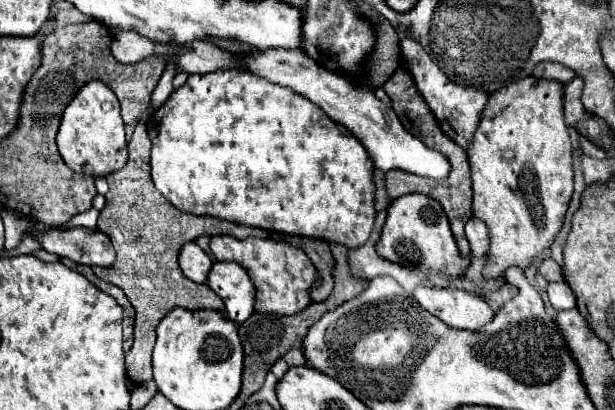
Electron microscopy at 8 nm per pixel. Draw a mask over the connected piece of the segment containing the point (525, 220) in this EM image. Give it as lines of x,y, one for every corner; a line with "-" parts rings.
526,77
508,87
502,87
490,95
488,107
480,117
472,147
468,149
474,189
474,215
488,227
490,247
488,261
482,271
486,281
504,277
508,267
520,267
526,271
534,259
548,249
562,229
562,221
572,195
572,145
568,125
564,123
562,109
562,83
548,83
544,79

